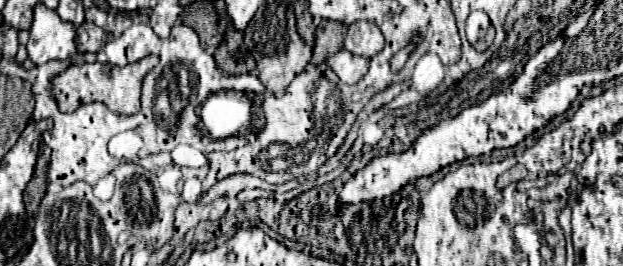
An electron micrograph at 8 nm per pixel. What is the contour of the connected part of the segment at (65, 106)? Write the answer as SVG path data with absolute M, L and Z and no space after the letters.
M146 56L128 66L112 66L112 64L72 64L64 72L52 78L50 94L56 100L60 112L72 112L80 104L102 102L114 114L136 114L140 108L140 86L144 76L158 64L158 56Z

